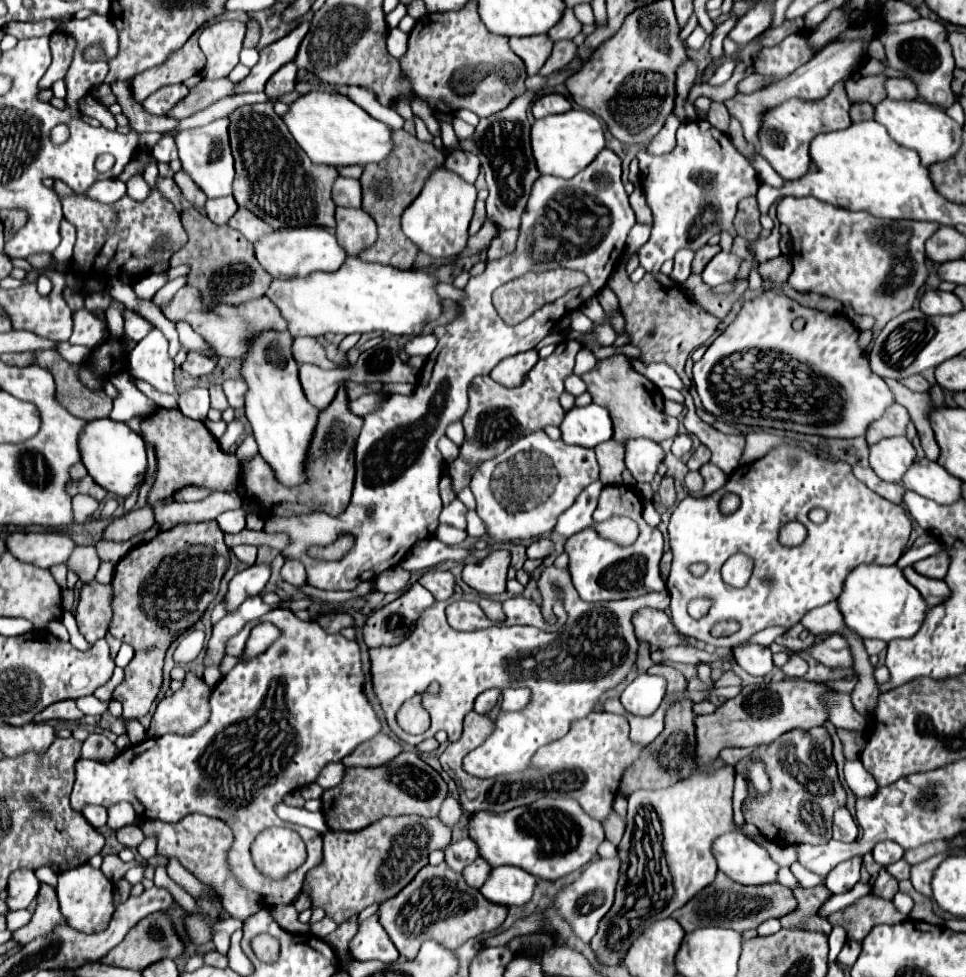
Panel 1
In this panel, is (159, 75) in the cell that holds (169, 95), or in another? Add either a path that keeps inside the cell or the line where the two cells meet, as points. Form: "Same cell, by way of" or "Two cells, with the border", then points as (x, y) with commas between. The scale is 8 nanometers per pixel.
Two cells, with the border (142, 103), (146, 98), (148, 98), (148, 96), (150, 96), (150, 94), (153, 94), (157, 89), (163, 88), (164, 86), (171, 86), (184, 83)

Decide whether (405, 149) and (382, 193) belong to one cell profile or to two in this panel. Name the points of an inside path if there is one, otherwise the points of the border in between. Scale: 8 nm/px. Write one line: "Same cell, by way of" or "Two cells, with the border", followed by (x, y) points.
Same cell, by way of (392, 174)

